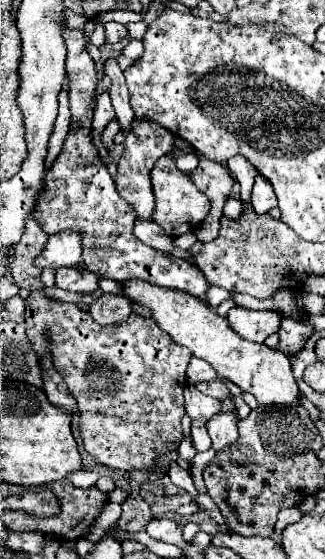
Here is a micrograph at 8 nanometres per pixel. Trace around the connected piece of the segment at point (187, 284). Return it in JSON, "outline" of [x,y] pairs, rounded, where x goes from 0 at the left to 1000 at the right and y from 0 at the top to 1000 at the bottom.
{"outline":[[[197,52],[191,55],[203,77],[203,131],[209,131],[209,177],[215,177],[215,238],[197,249],[191,270],[172,281],[129,349],[105,370],[98,388],[123,399],[123,406],[148,417],[185,417],[197,410],[234,410],[252,417],[258,435],[258,474],[265,485],[332,496],[351,503],[388,499],[437,499],[468,510],[554,517],[634,538],[640,503],[615,481],[603,481],[585,467],[548,463],[486,445],[443,438],[431,428],[406,420],[418,381],[406,367],[382,360],[363,342],[345,313],[326,295],[308,288],[302,267],[283,256],[283,206],[295,191],[295,120],[265,88],[265,66],[252,52]]]}

